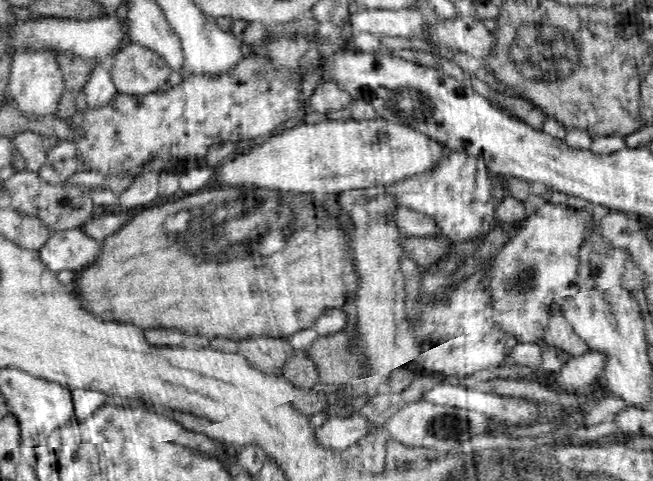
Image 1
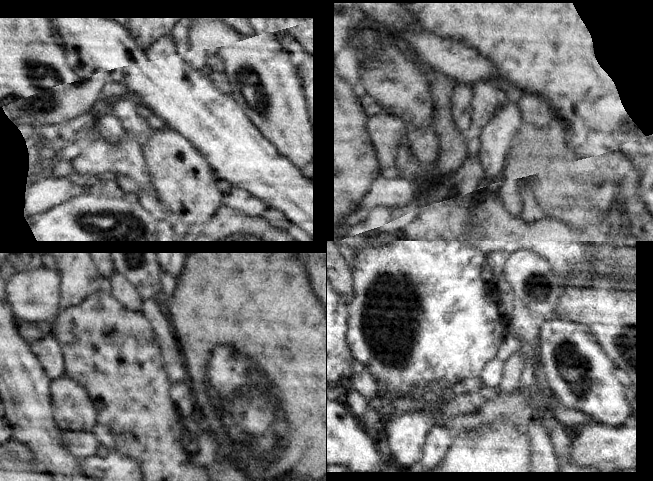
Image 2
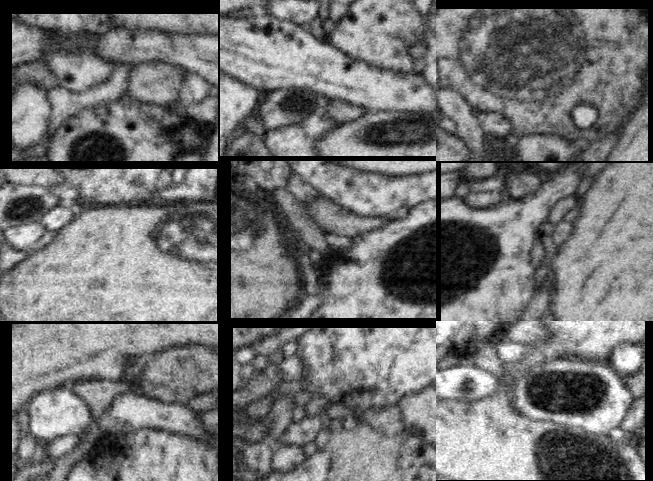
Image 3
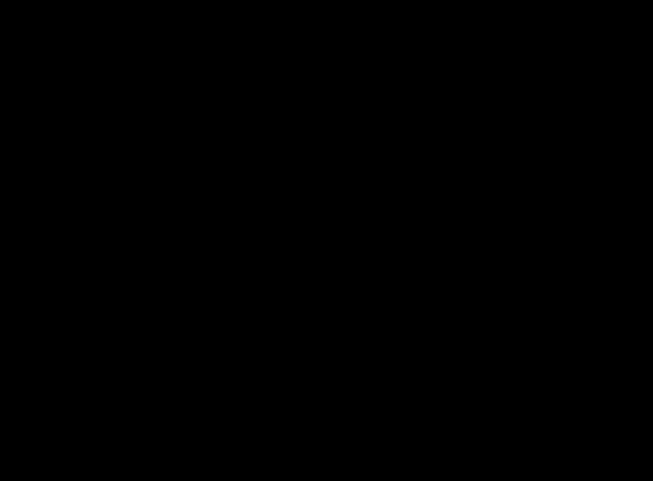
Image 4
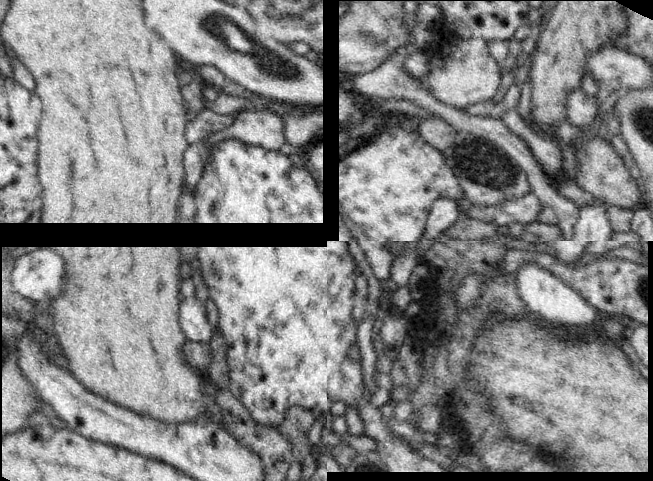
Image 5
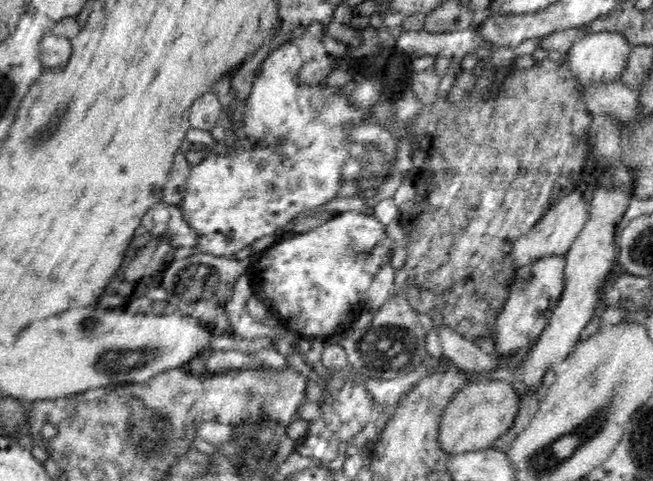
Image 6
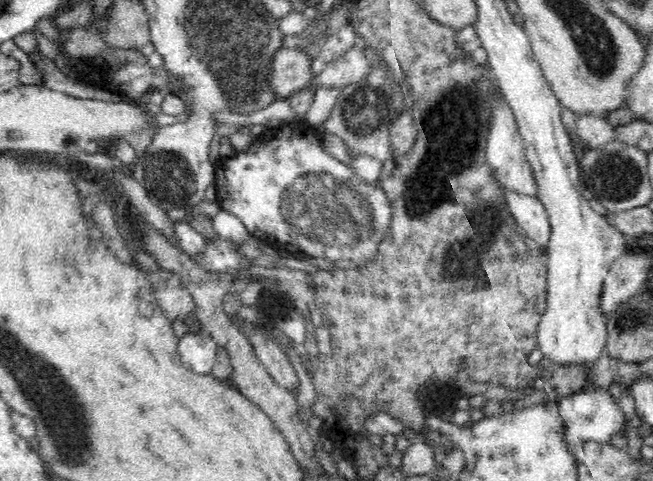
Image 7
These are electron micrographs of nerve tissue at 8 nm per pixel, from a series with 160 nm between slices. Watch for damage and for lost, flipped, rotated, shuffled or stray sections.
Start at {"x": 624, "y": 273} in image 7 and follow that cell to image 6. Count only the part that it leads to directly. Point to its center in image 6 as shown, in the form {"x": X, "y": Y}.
{"x": 623, "y": 103}

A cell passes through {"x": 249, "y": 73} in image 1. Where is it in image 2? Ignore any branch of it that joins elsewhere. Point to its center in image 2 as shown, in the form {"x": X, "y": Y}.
{"x": 111, "y": 351}

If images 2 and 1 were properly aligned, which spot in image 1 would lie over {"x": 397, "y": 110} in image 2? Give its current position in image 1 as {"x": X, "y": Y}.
{"x": 253, "y": 370}

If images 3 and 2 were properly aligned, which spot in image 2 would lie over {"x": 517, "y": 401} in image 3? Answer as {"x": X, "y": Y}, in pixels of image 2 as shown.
{"x": 564, "y": 329}

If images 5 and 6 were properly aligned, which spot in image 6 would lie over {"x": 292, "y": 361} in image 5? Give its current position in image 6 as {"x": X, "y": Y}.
{"x": 307, "y": 107}

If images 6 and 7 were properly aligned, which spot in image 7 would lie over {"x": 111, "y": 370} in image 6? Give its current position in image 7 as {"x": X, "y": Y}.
{"x": 92, "y": 107}

